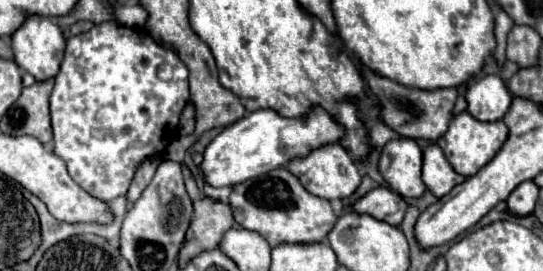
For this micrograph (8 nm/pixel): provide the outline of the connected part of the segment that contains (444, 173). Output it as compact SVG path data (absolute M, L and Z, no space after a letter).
M430 145L428 149L424 149L422 181L432 191L432 195L442 199L456 185L464 183L464 177L456 175L456 171L450 167L450 163L446 161L446 157L438 145Z

